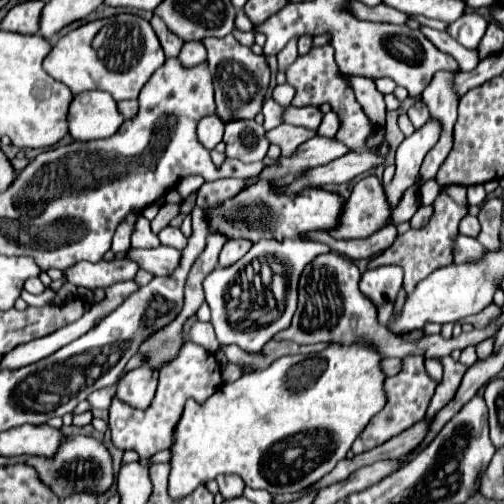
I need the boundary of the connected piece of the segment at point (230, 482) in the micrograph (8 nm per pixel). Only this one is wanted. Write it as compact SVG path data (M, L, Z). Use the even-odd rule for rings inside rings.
M217 476L215 478L219 484L219 492L223 494L223 498L235 498L243 494L243 480L239 480L239 476Z

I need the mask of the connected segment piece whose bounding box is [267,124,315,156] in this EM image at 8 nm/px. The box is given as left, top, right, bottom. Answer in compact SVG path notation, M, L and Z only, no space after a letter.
M281 124L267 132L267 138L273 144L279 144L281 156L293 156L295 148L299 148L299 144L303 144L311 136L315 136L315 132L311 132L309 128L299 128L291 124Z

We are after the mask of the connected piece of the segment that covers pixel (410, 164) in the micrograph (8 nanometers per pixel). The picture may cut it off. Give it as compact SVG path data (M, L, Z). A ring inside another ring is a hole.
M429 120L421 130L417 130L413 136L405 138L399 144L395 152L395 168L397 168L395 176L389 184L383 184L391 210L397 208L405 190L415 184L421 162L437 140L439 140L439 124L435 124L435 120Z

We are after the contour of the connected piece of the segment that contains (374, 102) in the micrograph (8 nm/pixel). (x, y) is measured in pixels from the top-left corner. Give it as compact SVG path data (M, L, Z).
M349 76L349 82L355 90L357 102L361 104L365 116L373 124L373 132L365 142L365 150L377 150L379 144L385 142L385 102L383 94L375 88L371 78L363 76Z

